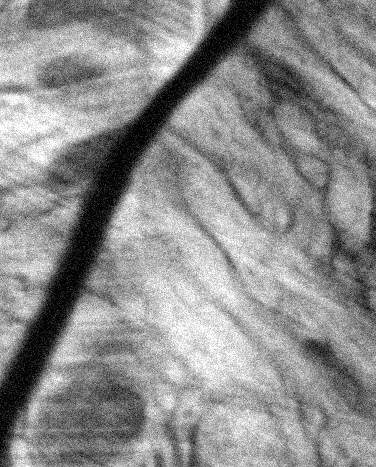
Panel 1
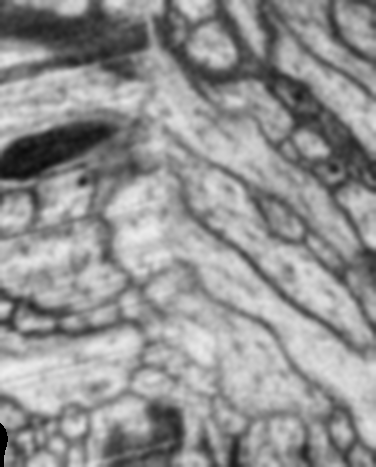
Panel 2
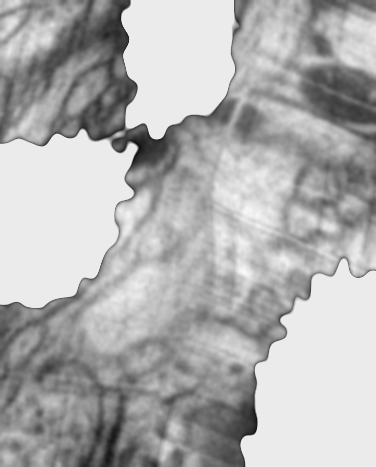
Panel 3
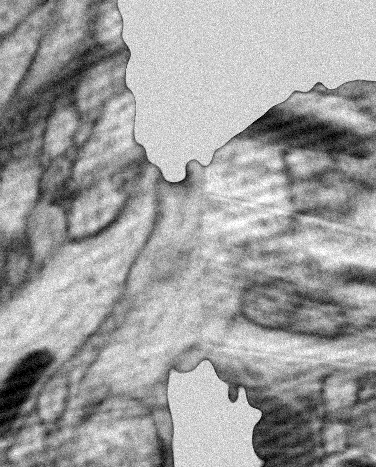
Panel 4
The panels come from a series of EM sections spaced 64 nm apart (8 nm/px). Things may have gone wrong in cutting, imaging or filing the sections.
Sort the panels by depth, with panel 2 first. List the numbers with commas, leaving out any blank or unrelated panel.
2, 1, 4, 3

